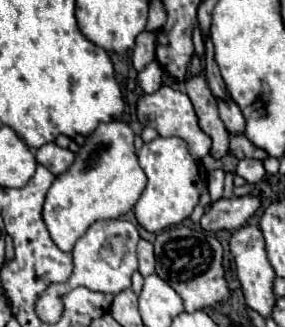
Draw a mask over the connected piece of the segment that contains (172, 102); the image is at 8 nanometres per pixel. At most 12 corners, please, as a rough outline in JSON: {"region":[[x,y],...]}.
{"region":[[163,84],[139,98],[137,116],[179,136],[197,160],[211,150],[189,96]]}

